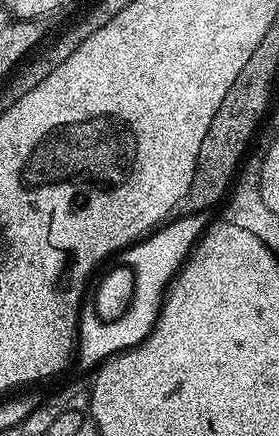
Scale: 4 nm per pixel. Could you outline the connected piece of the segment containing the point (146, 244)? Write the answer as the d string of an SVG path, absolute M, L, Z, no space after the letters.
M207 212L176 219L157 228L152 234L134 243L123 252L122 261L134 269L137 274L139 295L136 297L135 304L127 310L127 314L110 325L98 323L88 309L81 311L76 355L78 363L80 359L82 366L94 366L93 368L95 368L112 356L135 347L148 338L157 317L160 315L160 307L172 279L175 278L176 272L183 266L183 262L191 254L191 250L204 231L207 230L209 223L210 217Z

